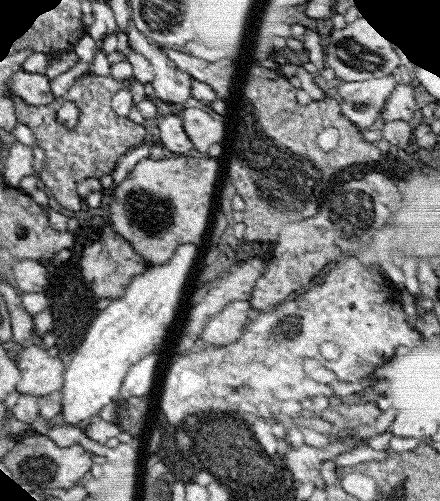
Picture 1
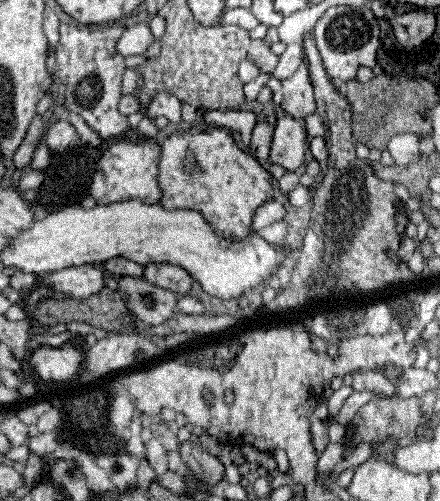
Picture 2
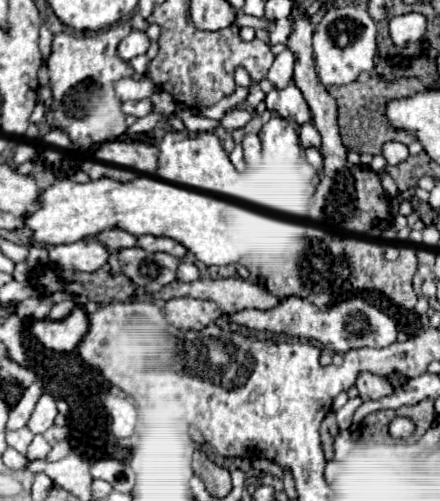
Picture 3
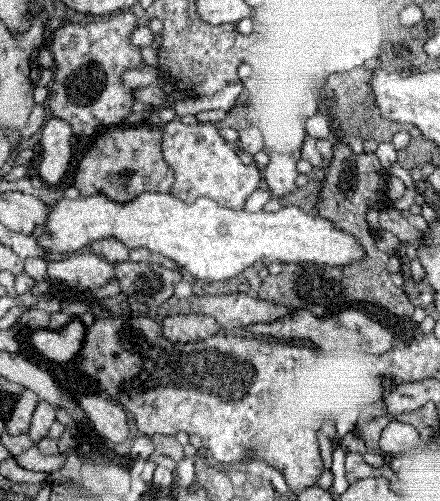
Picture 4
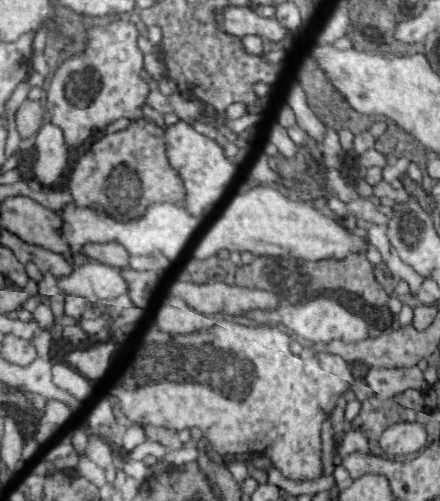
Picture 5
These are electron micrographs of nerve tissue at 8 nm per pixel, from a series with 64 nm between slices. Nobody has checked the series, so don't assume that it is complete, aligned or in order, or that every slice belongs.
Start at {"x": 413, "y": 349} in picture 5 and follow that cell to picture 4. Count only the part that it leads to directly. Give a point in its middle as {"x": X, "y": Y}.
{"x": 247, "y": 399}

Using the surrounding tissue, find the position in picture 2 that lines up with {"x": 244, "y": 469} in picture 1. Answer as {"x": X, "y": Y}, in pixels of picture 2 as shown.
{"x": 87, "y": 422}

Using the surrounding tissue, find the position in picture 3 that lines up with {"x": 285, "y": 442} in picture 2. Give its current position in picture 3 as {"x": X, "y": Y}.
{"x": 291, "y": 452}

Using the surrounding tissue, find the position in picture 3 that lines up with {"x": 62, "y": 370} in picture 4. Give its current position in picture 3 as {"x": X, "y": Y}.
{"x": 64, "y": 359}

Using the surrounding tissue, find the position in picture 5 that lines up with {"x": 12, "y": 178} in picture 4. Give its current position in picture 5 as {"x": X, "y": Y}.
{"x": 7, "y": 179}

